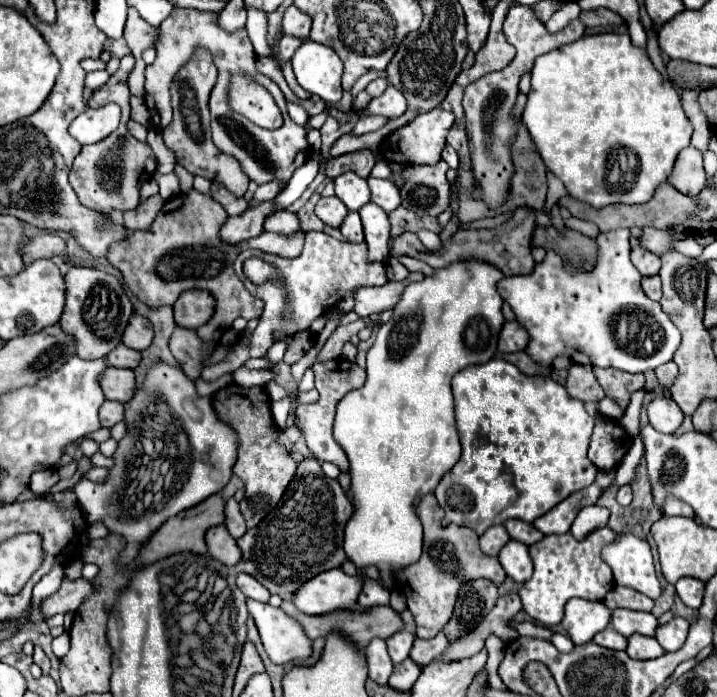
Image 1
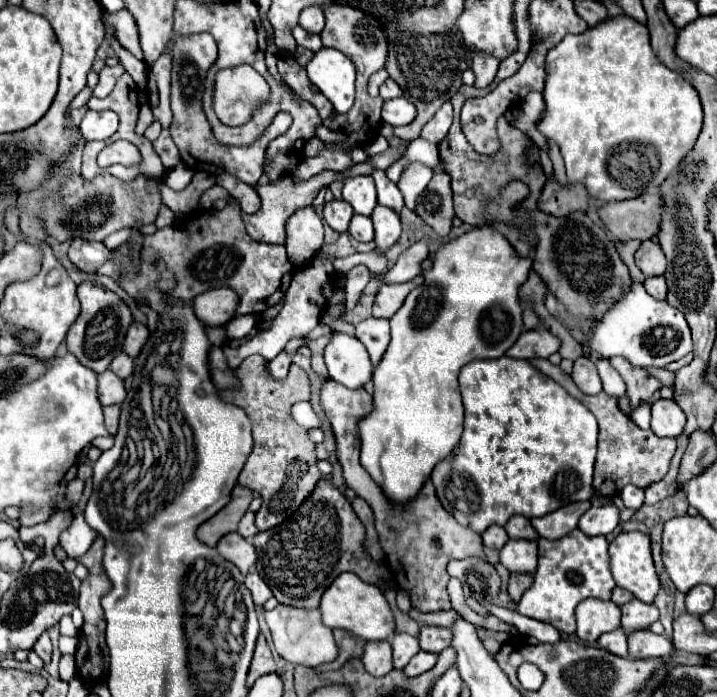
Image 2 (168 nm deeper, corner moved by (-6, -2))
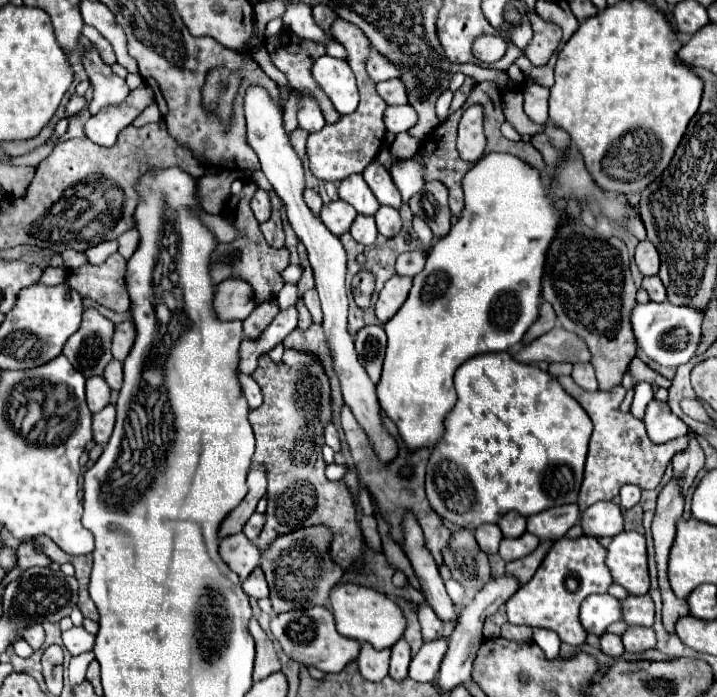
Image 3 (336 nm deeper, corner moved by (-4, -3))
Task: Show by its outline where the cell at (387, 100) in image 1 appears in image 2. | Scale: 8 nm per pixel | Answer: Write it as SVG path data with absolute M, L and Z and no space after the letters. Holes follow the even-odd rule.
M404 96L386 100L382 108L382 120L390 126L406 126L416 118L416 108Z

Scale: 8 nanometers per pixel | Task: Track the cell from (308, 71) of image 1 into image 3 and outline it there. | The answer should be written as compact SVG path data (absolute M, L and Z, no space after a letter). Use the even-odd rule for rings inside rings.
M322 55L312 65L312 77L328 95L340 115L352 113L358 107L358 89L350 65L344 59Z

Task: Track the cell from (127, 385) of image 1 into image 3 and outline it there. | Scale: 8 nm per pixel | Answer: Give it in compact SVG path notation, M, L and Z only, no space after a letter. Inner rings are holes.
M90 377L86 381L86 401L90 405L90 411L96 413L96 411L104 409L110 403L110 393L112 393L112 389L106 385L106 381L102 377Z

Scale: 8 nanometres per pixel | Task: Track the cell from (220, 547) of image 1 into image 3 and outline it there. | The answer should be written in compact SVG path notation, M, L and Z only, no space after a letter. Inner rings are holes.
M238 533L220 541L220 557L234 573L246 579L258 565L260 551L252 541L246 539L246 535Z

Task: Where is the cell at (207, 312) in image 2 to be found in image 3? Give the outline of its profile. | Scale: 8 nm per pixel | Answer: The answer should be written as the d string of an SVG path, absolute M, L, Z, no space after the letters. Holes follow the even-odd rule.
M226 279L216 287L212 307L216 311L216 317L222 321L232 321L232 319L244 321L256 307L252 297L254 297L252 287L246 285L246 281Z

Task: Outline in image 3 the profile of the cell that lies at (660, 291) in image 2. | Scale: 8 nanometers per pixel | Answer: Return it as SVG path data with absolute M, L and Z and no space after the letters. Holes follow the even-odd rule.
M654 275L654 277L644 277L642 287L648 291L650 301L658 301L658 303L666 301L666 289L664 289L662 281L658 279L658 275Z

